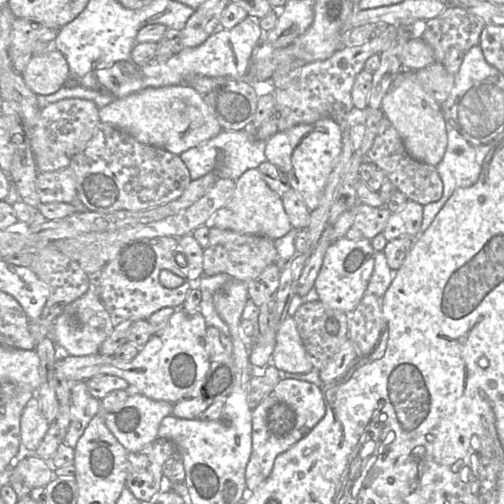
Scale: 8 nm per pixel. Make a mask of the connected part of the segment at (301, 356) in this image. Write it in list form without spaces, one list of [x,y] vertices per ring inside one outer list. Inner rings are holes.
[[[284,317],[276,330],[271,364],[280,371],[309,373],[314,370],[293,317]]]

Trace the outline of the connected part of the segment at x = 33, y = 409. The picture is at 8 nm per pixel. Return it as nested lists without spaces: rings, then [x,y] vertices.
[[[34,396],[23,409],[20,418],[21,445],[28,452],[35,452],[47,433],[50,423],[43,416],[39,402]]]

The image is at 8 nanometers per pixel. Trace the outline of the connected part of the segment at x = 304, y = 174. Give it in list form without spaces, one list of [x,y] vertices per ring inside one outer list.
[[[331,119],[296,125],[288,130],[279,131],[266,140],[266,161],[279,169],[289,186],[301,196],[312,211],[319,206],[328,177],[342,152],[342,139],[343,128]]]

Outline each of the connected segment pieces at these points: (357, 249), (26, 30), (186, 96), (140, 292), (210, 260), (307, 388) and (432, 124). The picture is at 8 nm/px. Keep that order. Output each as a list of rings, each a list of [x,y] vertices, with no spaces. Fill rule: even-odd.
[[[343,237],[334,241],[325,252],[315,280],[317,299],[335,310],[346,313],[354,310],[367,293],[367,285],[374,268],[374,253],[371,240],[367,238],[350,240]]]
[[[16,18],[12,25],[9,57],[13,68],[22,72],[34,56],[33,47],[37,40],[53,42],[59,28],[51,28],[31,18]]]
[[[188,83],[146,88],[99,108],[99,122],[122,130],[142,144],[180,155],[214,138],[222,128],[200,94]]]
[[[172,236],[132,240],[104,267],[99,276],[98,295],[116,321],[147,320],[162,308],[181,308],[188,291],[198,288],[199,280],[188,280],[174,289],[166,288],[161,283],[160,275],[163,270],[169,270],[186,279],[187,266],[180,267],[175,260],[177,247],[178,238]]]
[[[209,227],[209,244],[203,252],[203,275],[219,273],[229,275],[232,280],[248,282],[258,277],[270,264],[278,260],[274,240],[267,237],[241,234],[230,230]]]
[[[282,379],[256,406],[252,417],[252,450],[245,469],[250,493],[269,477],[276,457],[307,435],[324,417],[326,402],[321,385],[296,379]]]
[[[404,69],[395,77],[380,109],[398,131],[407,153],[419,162],[436,166],[443,159],[447,147],[445,120],[441,104],[423,89],[414,71]]]

